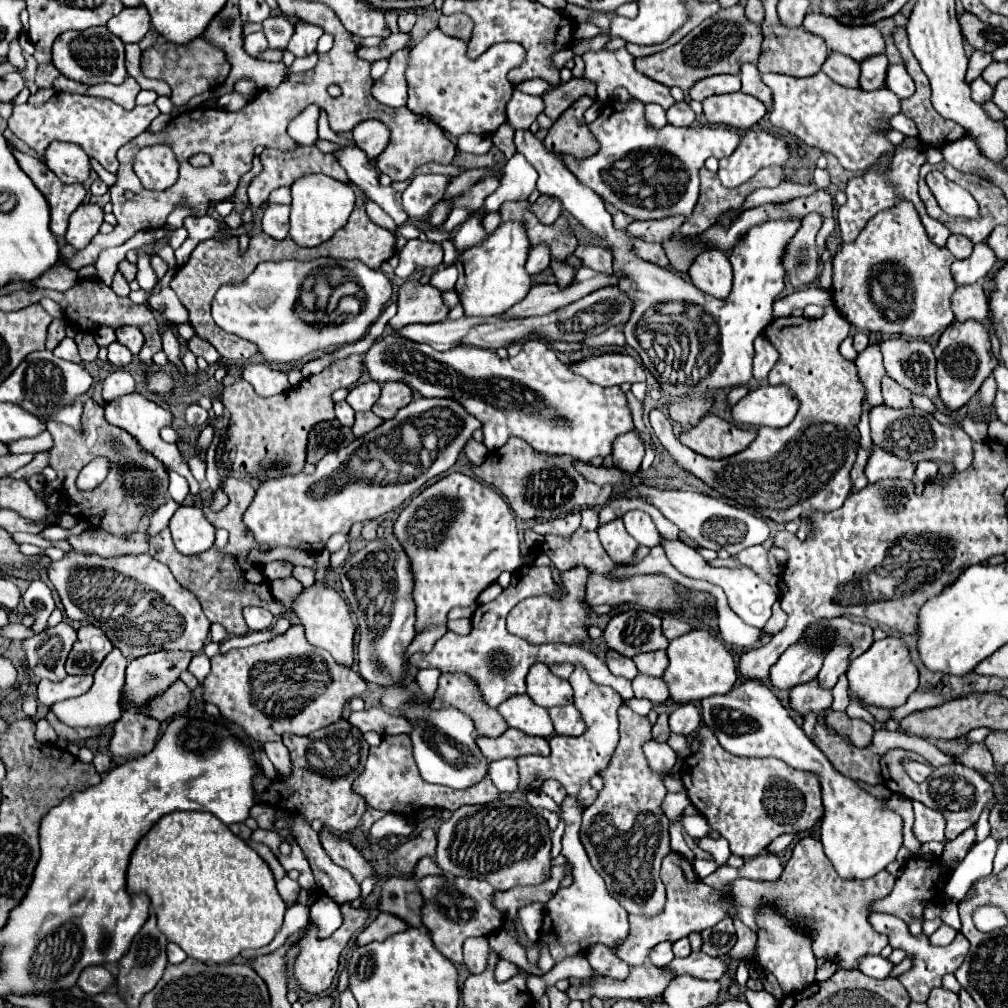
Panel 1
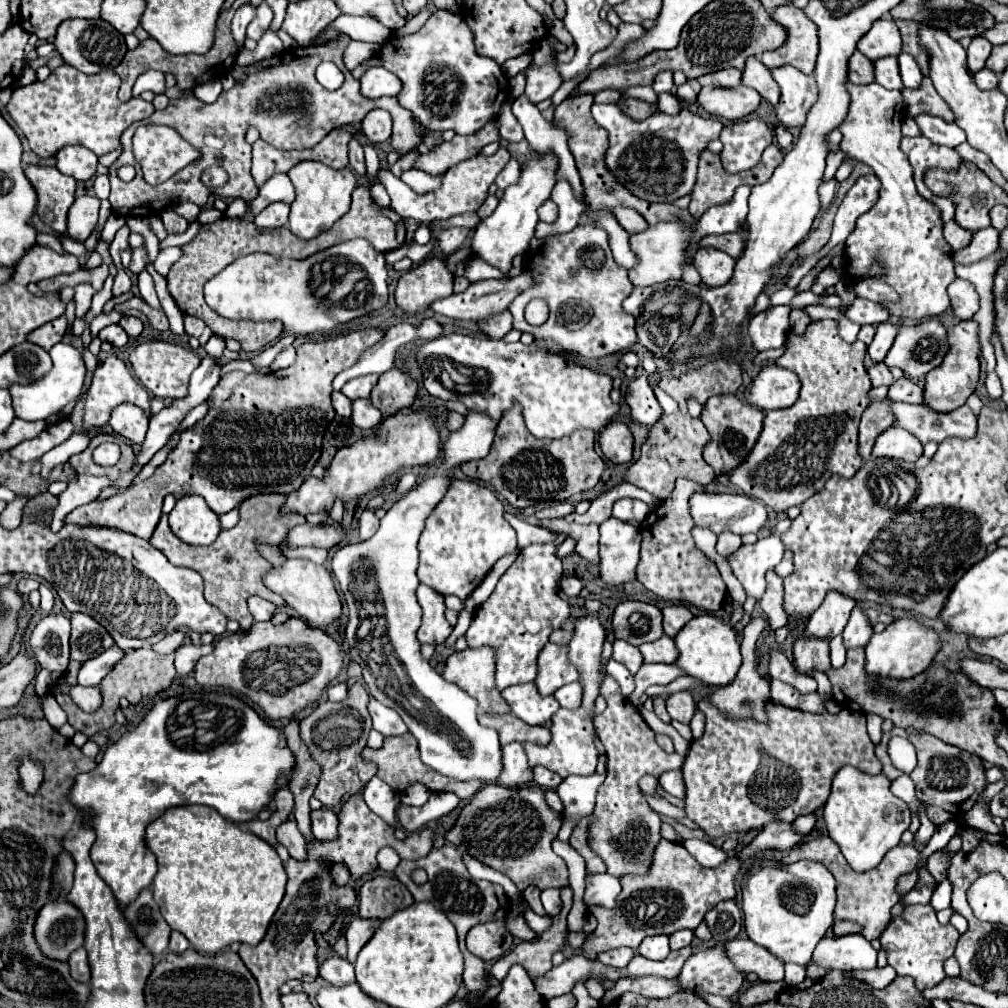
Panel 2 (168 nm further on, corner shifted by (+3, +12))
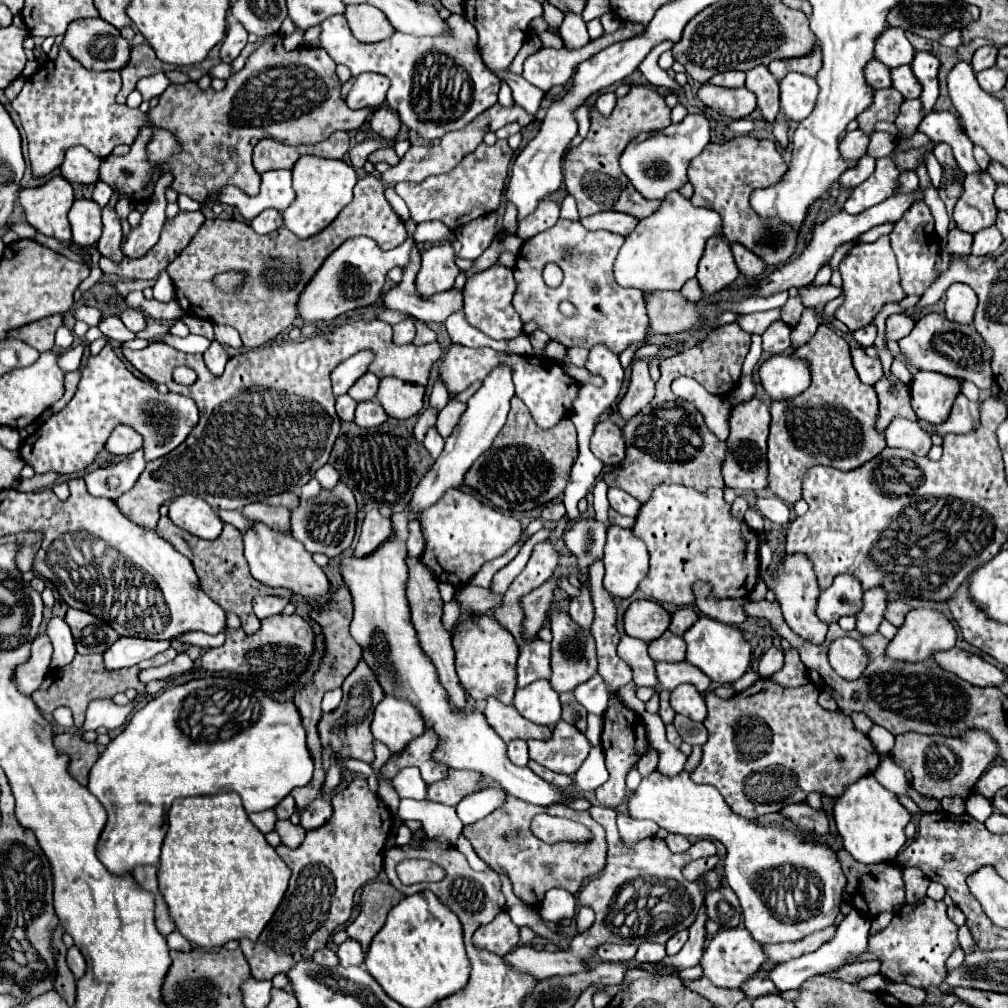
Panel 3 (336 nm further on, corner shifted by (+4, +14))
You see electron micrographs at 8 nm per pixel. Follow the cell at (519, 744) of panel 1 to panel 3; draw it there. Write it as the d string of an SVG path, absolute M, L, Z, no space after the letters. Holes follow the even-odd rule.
M487 698L483 714L485 714L487 722L497 730L497 734L505 742L511 742L515 738L547 740L551 734L551 730L547 726L539 726L539 724L525 720L513 706L501 704L501 702L497 702L497 698Z

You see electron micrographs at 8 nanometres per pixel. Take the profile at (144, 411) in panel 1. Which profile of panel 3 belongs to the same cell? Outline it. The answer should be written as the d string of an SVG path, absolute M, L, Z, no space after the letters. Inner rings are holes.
M119 424L107 440L107 450L113 456L127 456L143 446L143 436L129 424Z

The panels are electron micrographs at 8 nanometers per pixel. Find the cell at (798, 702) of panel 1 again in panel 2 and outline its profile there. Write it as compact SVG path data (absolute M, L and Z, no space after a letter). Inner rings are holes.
M798 636L794 642L794 664L796 670L806 674L808 670L828 670L830 668L830 650L828 640Z

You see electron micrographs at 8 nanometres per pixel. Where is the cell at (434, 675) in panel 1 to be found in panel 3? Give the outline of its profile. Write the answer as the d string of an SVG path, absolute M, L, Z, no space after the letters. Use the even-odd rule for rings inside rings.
M545 528L542 529L541 532L537 532L537 534L519 550L519 554L517 554L507 566L503 566L503 568L493 576L491 586L489 586L489 590L491 590L493 594L507 590L507 586L513 582L513 578L525 568L525 564L527 564L527 560L529 560L529 554L531 554L531 550L533 550L533 546L535 546L535 542L547 538L547 534L550 534L550 530Z

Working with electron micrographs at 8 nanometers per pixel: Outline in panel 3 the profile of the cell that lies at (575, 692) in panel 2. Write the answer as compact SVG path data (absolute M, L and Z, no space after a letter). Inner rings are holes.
M593 676L591 680L579 684L575 690L573 690L573 696L575 700L589 712L589 714L603 714L605 712L605 706L607 706L607 696L609 690L605 686L605 682L599 678L599 676Z

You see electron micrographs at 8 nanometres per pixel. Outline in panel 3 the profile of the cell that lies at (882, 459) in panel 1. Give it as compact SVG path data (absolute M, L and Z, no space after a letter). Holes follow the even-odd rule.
M895 418L885 430L885 442L889 448L905 448L915 456L925 456L931 448L931 436L921 430L921 426L913 420Z

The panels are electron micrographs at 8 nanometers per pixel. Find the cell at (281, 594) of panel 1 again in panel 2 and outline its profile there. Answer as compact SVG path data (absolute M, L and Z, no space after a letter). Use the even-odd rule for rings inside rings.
M266 544L266 546L262 546L260 548L260 552L262 552L262 556L272 564L272 566L278 566L278 564L282 564L286 558L278 552L278 546L272 546L272 544Z

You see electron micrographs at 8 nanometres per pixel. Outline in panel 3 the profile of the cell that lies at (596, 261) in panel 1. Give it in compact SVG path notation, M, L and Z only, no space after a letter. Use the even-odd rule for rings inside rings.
M559 220L553 228L525 240L513 268L517 282L517 290L513 294L515 312L523 322L535 322L551 340L561 342L565 348L583 346L591 350L593 346L603 344L611 352L621 354L631 344L641 342L649 328L643 292L617 286L613 276L613 264L623 240L623 236L613 232L589 232L581 222L571 220ZM547 262L559 264L565 274L559 288L549 288L543 282L541 272ZM563 300L577 306L577 316L561 316L559 304Z

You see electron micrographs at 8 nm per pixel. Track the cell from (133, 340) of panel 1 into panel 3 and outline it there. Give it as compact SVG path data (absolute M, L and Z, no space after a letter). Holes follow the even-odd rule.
M127 308L127 310L121 312L121 322L123 322L131 332L139 332L139 330L145 328L145 316L143 316L141 312L137 312L137 310L131 310L131 308Z

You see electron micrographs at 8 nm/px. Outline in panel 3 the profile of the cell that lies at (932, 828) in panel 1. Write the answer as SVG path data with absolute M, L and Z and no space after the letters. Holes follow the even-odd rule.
M955 796L955 800L949 800L949 802L945 798L941 804L943 804L943 810L949 812L949 814L963 814L965 812L965 802L959 800L957 796Z

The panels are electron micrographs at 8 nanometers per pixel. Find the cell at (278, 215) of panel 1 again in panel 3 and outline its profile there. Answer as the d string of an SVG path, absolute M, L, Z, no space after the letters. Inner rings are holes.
M269 208L269 210L263 210L257 218L251 220L251 226L257 234L269 234L273 230L277 230L279 226L283 226L283 214L275 208Z

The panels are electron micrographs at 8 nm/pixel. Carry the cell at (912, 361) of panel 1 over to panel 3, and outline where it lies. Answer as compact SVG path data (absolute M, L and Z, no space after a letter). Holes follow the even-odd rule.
M931 312L919 318L913 330L899 340L899 348L905 362L915 370L933 370L947 376L959 376L961 380L975 382L981 390L989 390L993 384L993 370L989 366L989 346L985 346L983 338L977 334L973 326L951 322L943 314Z

